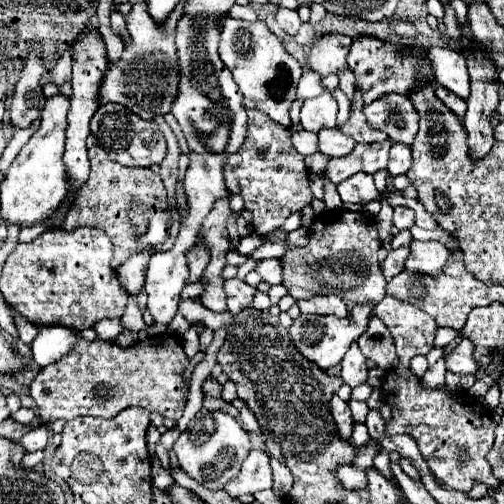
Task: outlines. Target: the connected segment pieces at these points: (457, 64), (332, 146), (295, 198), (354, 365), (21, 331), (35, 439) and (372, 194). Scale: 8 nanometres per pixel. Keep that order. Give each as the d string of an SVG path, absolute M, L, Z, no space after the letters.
M428 46L426 54L432 62L436 82L467 101L470 95L470 77L463 55L440 46Z
M320 130L318 134L318 150L326 156L346 156L354 148L354 140L344 136L340 130Z
M248 110L248 134L242 144L242 148L228 158L228 164L232 166L234 176L240 184L240 196L244 198L244 208L252 214L252 228L256 234L268 234L274 228L280 228L288 216L302 210L306 204L312 202L312 190L308 180L308 168L304 166L302 154L298 154L292 146L288 128L280 126L278 122L272 122L266 118L266 114L258 110Z
M352 342L352 346L348 348L348 352L346 352L346 356L340 364L342 364L344 384L354 388L354 386L366 382L366 378L368 378L368 360L364 358L364 354L360 352L356 342Z
M8 304L8 308L10 308L10 312L12 312L12 320L14 320L14 324L16 324L18 338L20 338L24 344L30 344L30 342L36 338L38 328L36 328L34 324L30 324L22 314L18 314L18 310L16 310L14 306L10 306L10 304Z
M40 424L32 426L32 428L20 438L20 444L24 446L26 452L42 450L42 448L46 446L46 442L48 442L48 432L46 432L46 428L40 426Z
M354 174L352 178L340 182L338 186L338 194L344 202L358 202L358 204L368 204L370 200L380 198L372 174Z

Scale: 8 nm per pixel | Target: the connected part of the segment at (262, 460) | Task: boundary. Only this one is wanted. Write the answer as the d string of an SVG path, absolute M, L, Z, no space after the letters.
M250 450L248 458L244 460L240 474L228 482L226 492L230 498L238 498L242 494L256 494L260 490L272 488L272 468L270 468L270 456L264 450Z

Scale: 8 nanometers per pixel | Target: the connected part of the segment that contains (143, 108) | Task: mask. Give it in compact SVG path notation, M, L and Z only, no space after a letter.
M182 2L164 22L158 26L150 16L146 4L134 4L132 12L126 20L132 42L124 46L124 54L118 64L110 64L104 84L100 90L100 104L118 102L128 110L136 112L144 120L152 120L156 114L170 112L170 106L178 92L178 62L176 62L176 46L174 46L174 28L182 14Z

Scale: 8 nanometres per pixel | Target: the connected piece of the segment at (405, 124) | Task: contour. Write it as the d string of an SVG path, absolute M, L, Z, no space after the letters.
M384 94L384 98L376 98L372 104L364 106L364 116L368 126L386 132L392 140L400 140L404 144L412 144L416 132L418 132L418 114L412 106L412 102L404 94Z

